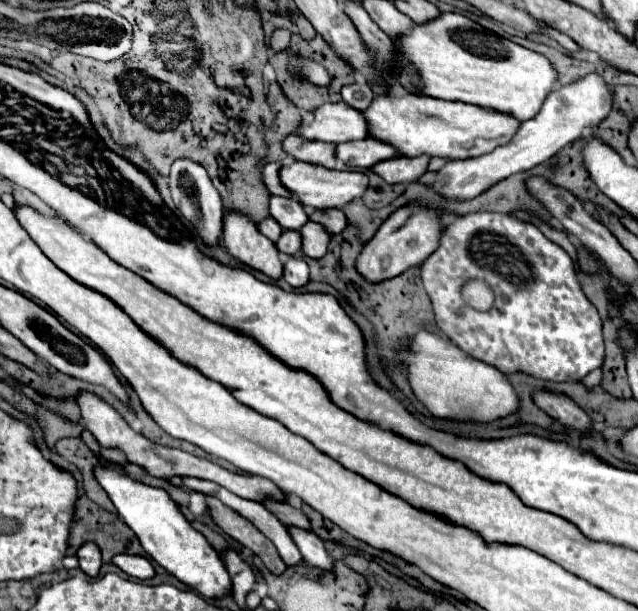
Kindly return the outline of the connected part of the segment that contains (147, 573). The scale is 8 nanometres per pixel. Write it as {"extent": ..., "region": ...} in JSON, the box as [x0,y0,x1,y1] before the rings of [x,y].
{"extent":[113,555,155,579],"region":[[[115,555],[115,561],[113,561],[117,567],[121,567],[127,575],[131,577],[137,577],[137,579],[151,579],[155,575],[155,569],[151,565],[149,559],[141,557],[141,555]]]}

